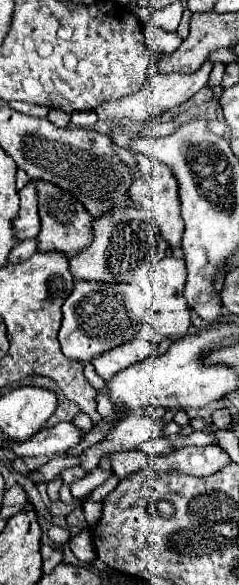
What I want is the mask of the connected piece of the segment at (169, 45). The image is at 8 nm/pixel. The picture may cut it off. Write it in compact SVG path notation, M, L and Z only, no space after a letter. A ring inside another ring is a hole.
M146 21L144 39L146 39L146 49L150 53L150 61L152 59L156 61L156 57L176 51L176 47L180 47L180 43L182 43L178 33L168 33L154 21Z

